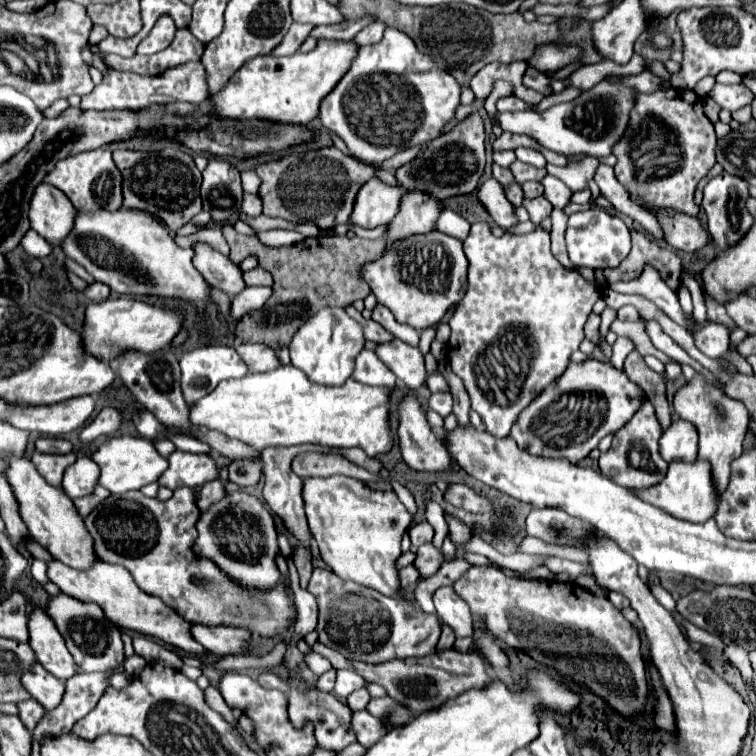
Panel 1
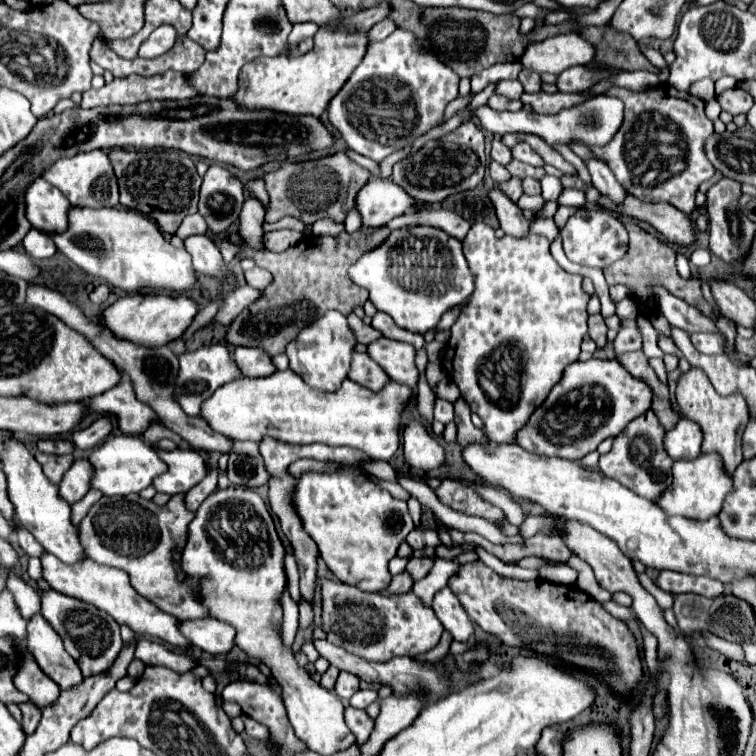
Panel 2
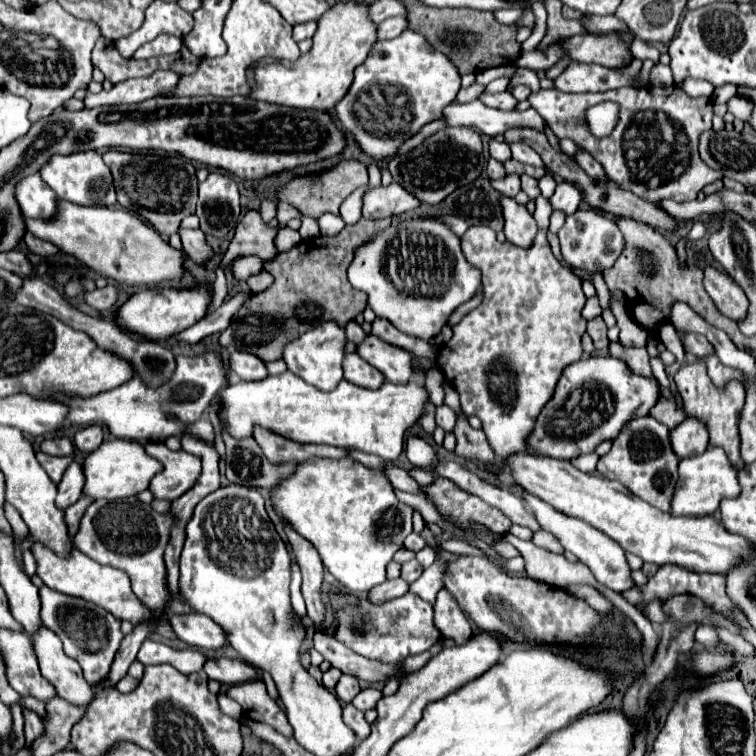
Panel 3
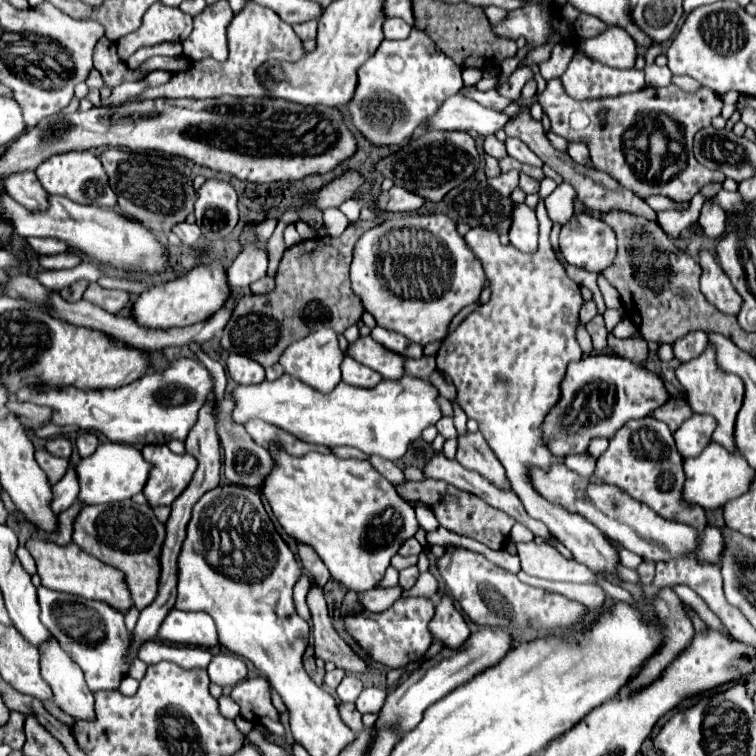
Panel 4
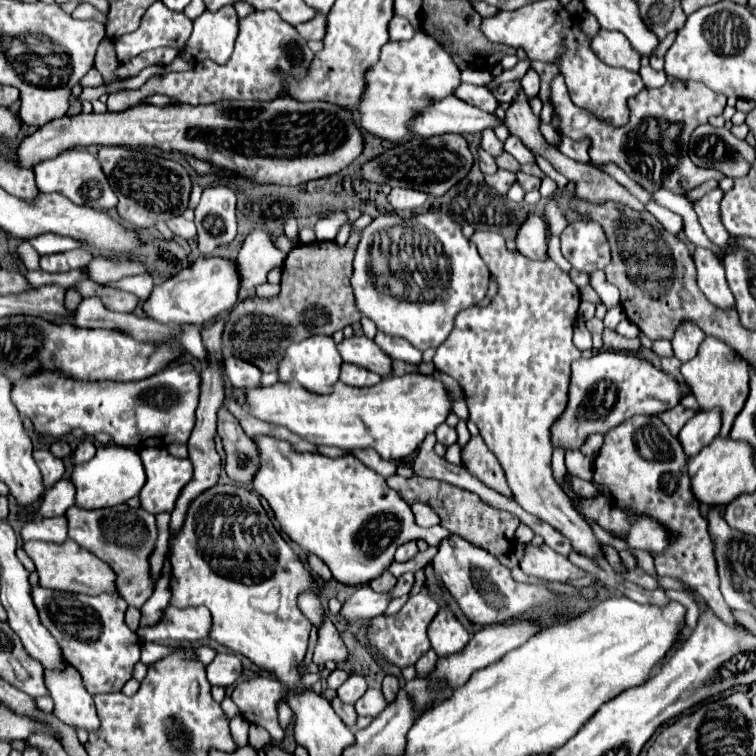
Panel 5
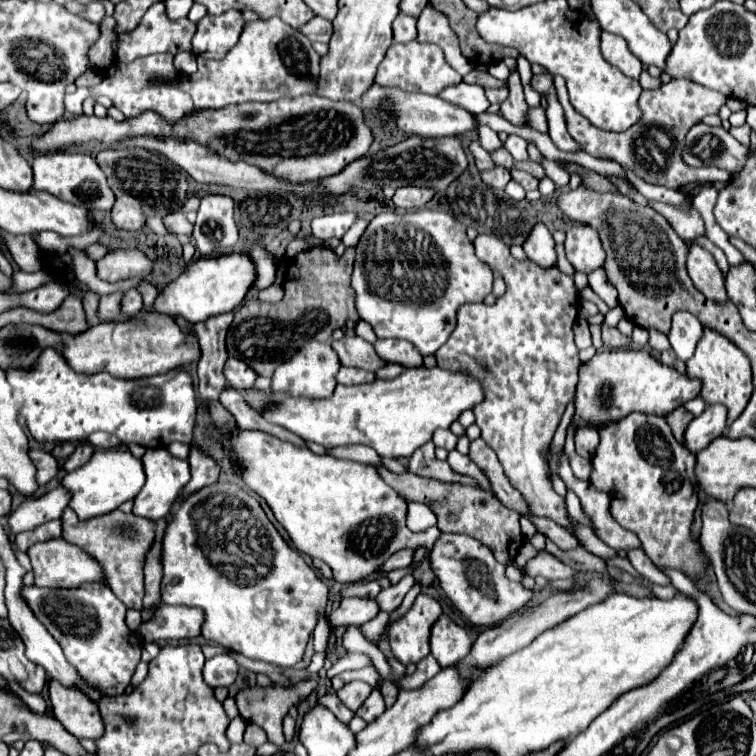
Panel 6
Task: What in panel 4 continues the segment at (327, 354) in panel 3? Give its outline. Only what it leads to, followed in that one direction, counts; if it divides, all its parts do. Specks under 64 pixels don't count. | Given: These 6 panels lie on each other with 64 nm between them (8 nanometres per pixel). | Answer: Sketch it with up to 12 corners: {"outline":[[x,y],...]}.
{"outline":[[324,328],[292,342],[284,374],[318,392],[340,382],[344,352]]}

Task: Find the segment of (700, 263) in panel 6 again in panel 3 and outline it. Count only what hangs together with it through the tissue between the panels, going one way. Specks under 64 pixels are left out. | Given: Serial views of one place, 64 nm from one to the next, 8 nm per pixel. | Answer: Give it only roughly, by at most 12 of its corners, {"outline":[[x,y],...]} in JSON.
{"outline":[[704,264],[704,290],[724,316],[744,318],[748,298],[726,272]]}

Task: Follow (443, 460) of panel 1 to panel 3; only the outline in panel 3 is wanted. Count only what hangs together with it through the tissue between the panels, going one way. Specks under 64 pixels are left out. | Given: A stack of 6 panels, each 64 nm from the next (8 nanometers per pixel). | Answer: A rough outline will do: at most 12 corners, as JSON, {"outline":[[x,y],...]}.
{"outline":[[410,436],[406,456],[414,466],[432,466],[434,448]]}

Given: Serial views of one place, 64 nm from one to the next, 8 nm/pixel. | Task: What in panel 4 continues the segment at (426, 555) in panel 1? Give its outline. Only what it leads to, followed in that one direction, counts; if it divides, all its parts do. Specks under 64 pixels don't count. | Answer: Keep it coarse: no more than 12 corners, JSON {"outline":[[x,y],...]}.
{"outline":[[418,568],[400,572],[402,590],[410,590],[418,580]]}

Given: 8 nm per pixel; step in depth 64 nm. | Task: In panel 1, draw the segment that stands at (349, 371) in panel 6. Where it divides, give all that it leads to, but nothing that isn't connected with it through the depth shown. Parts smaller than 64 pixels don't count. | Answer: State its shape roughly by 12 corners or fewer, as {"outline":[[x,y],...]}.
{"outline":[[372,350],[356,356],[352,378],[368,386],[394,388],[396,376]]}

